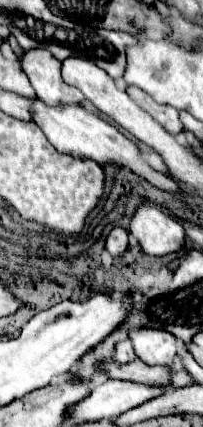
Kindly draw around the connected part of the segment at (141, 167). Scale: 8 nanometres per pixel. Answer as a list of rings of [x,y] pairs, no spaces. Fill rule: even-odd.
[[[38,97],[32,99],[32,121],[44,131],[46,139],[62,153],[72,153],[76,157],[90,157],[96,163],[116,163],[116,165],[124,165],[130,171],[142,175],[146,181],[150,181],[152,185],[166,189],[166,191],[174,191],[178,189],[176,181],[172,181],[170,177],[166,177],[164,173],[154,171],[140,155],[140,149],[128,139],[124,137],[114,125],[110,125],[108,121],[100,119],[98,115],[86,111],[80,105],[44,105]]]

